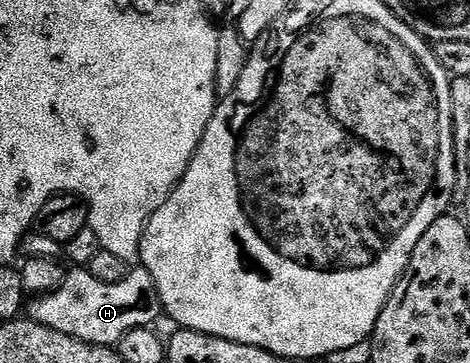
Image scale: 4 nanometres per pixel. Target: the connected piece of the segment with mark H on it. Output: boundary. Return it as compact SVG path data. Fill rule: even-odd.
M138 266L130 270L129 276L119 285L107 285L91 277L88 269L73 269L68 272L59 285L46 295L36 296L28 304L28 318L39 325L47 325L47 329L59 329L59 333L67 333L67 337L82 339L100 347L113 347L131 329L153 327L157 318L162 318L161 298L155 289L155 281L147 269Z

